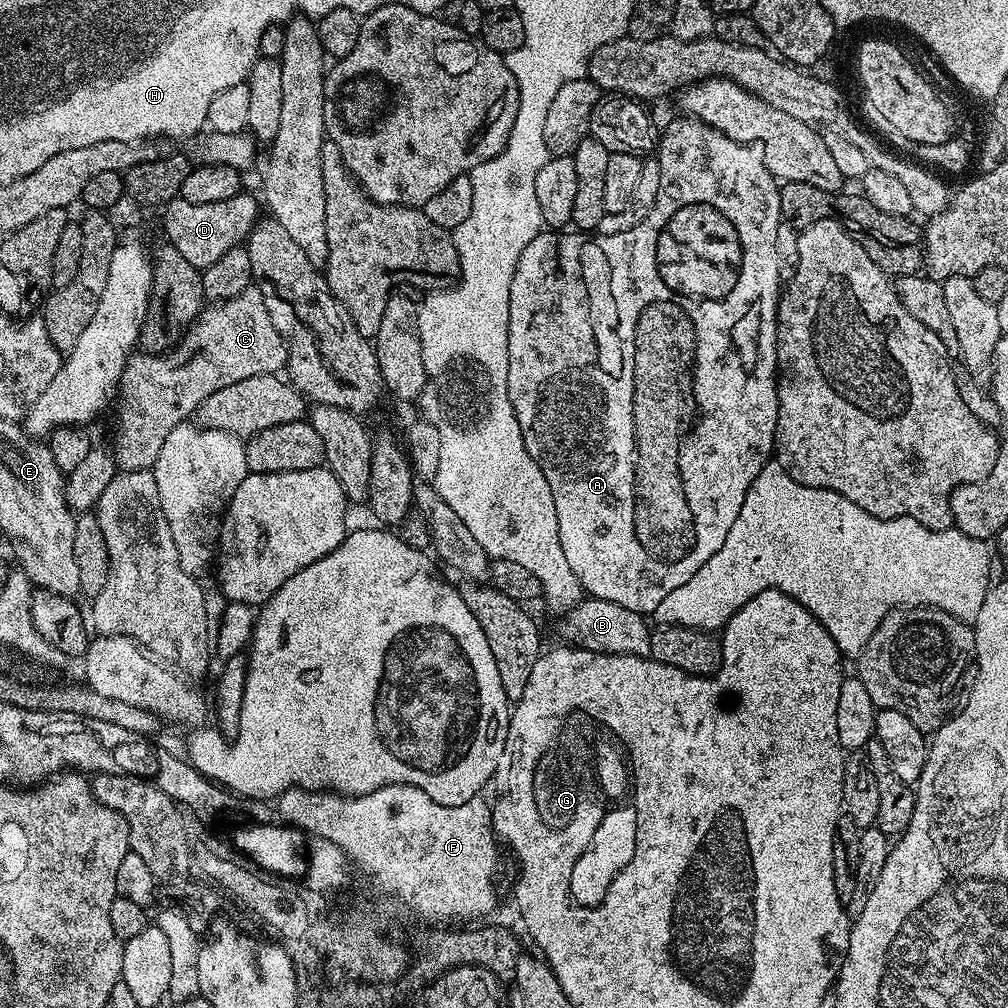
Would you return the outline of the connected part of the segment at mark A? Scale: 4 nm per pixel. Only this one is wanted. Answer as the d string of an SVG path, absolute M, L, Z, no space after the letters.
M679 118L663 129L658 145L658 159L662 170L662 187L658 190L658 198L648 211L648 216L638 226L626 230L622 234L581 234L576 230L544 230L539 236L522 250L522 258L518 258L514 278L510 282L510 326L508 327L508 393L514 406L514 414L518 418L518 426L522 430L522 438L530 458L538 462L542 474L546 474L546 482L550 482L550 494L554 494L554 510L558 514L558 538L562 542L562 554L566 554L566 562L570 562L570 570L578 578L581 589L589 597L618 602L618 606L626 606L626 610L634 610L641 614L655 613L658 602L682 586L682 582L690 582L691 576L698 571L698 566L710 562L713 554L718 554L722 542L726 542L726 534L730 534L730 526L734 526L734 518L738 518L738 510L742 510L742 502L746 502L746 490L758 478L758 474L769 463L776 442L776 419L778 418L778 398L776 397L776 306L780 303L782 280L780 284L780 255L776 253L776 239L782 223L780 214L780 188L776 177L768 173L761 153L749 150L736 140L731 140L717 128L703 124L701 120Z

